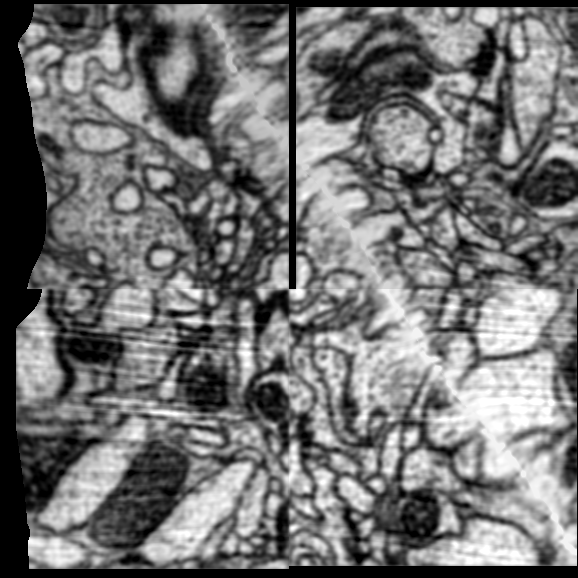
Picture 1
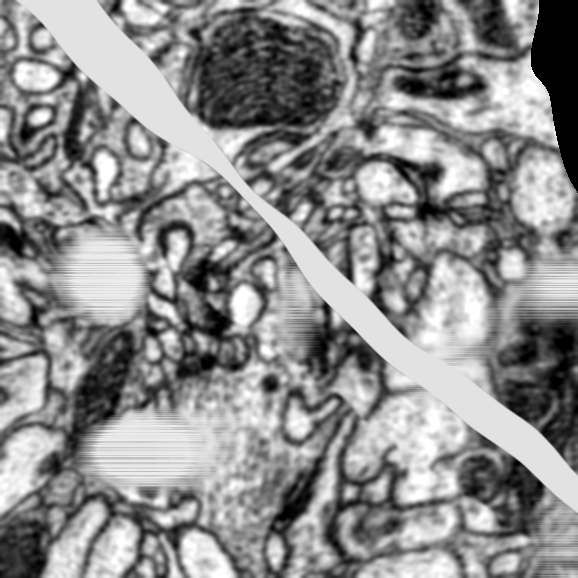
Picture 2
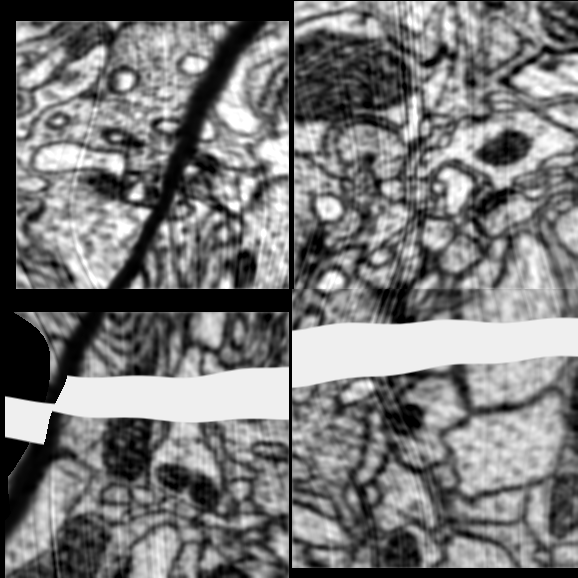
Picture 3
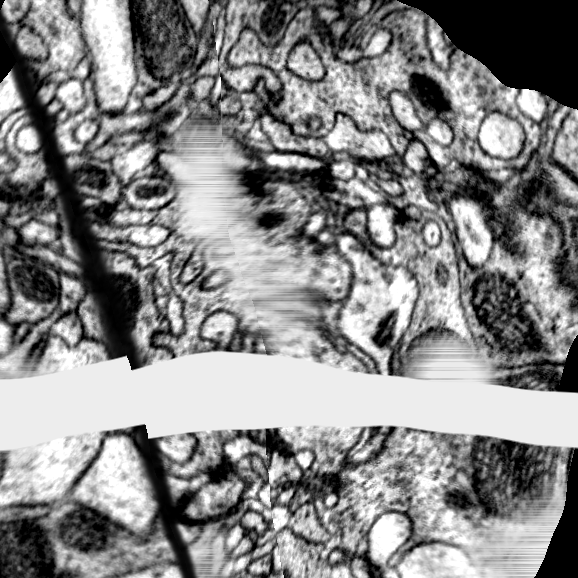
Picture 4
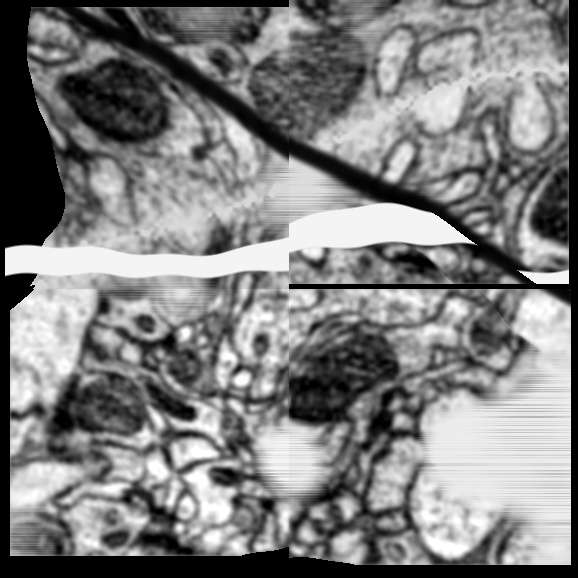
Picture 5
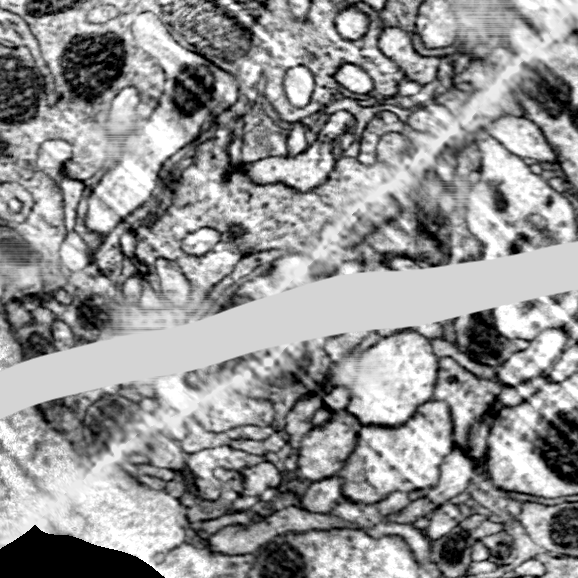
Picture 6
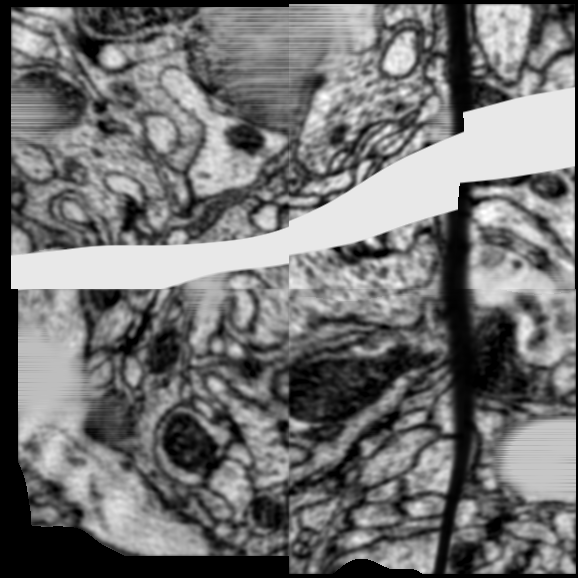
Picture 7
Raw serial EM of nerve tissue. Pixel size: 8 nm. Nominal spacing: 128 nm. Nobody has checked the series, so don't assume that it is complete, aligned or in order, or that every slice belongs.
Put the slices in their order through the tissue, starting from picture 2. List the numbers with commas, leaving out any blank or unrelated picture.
2, 3, 1, 4, 5, 7, 6

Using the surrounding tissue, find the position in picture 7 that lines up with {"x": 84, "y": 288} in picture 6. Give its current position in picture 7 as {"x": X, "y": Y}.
{"x": 164, "y": 321}

